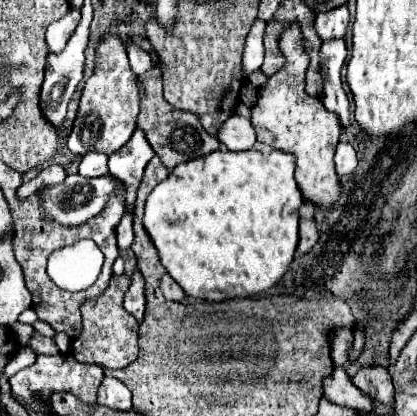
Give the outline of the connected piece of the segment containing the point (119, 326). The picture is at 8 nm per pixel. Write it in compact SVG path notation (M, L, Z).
M112 276L110 286L106 288L104 296L98 296L96 300L90 300L82 308L82 334L72 342L72 356L78 362L88 364L100 364L106 368L126 368L138 358L138 320L126 314L122 300L124 292L130 286L128 276Z

